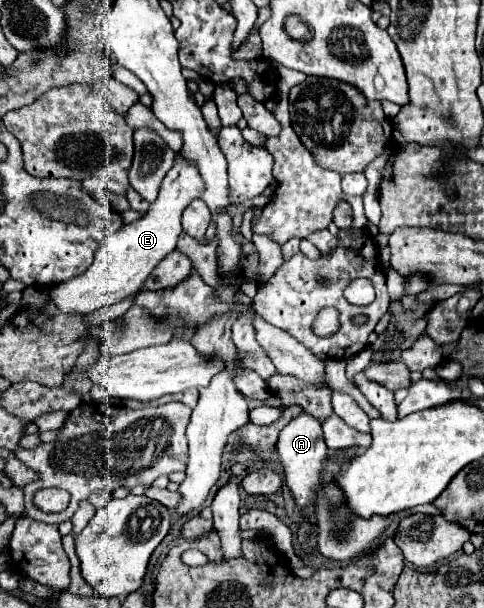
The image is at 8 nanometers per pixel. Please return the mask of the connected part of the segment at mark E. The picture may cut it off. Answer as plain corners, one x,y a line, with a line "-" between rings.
178,154
172,170
166,174
162,182
156,202
150,204
148,212
140,220
126,224
116,234
108,236
106,244
96,252
94,262
88,266
84,274
60,282
50,290
50,302
54,302
56,308
64,314
90,314
138,292
144,280
156,268
156,264
162,258
166,258
172,250
176,250
176,240
182,234
180,216
184,208
202,194
202,190
204,184
200,174
190,164
184,164
184,158
180,158

